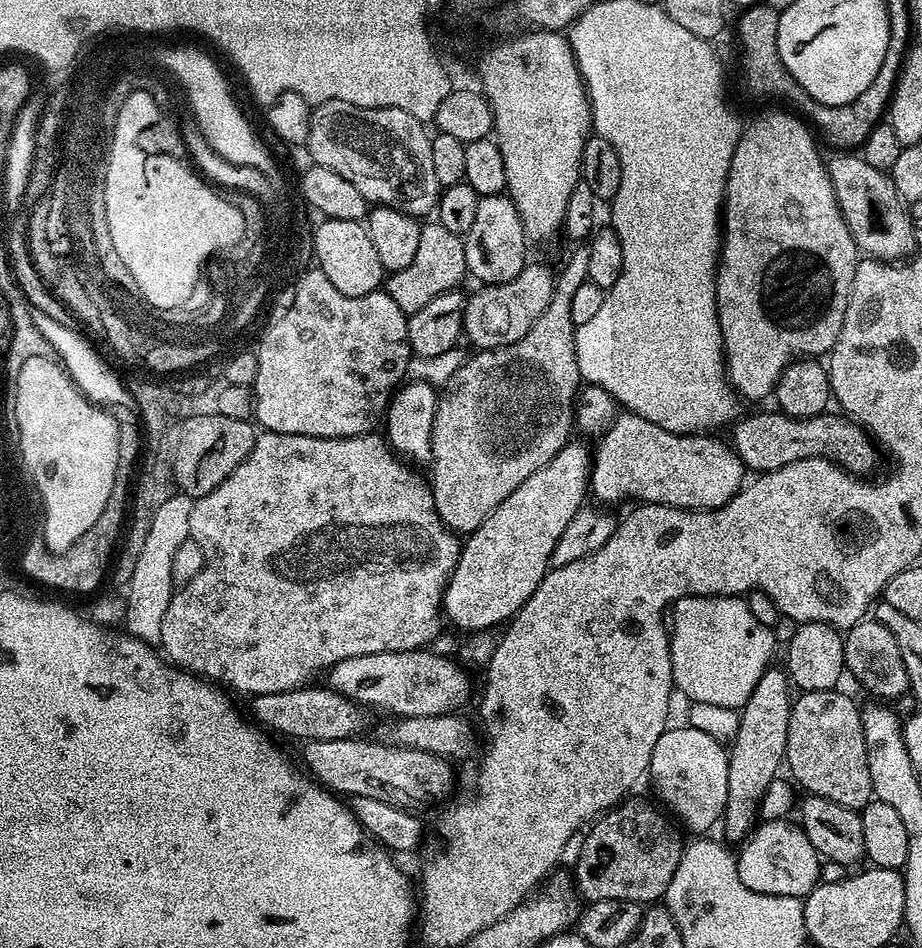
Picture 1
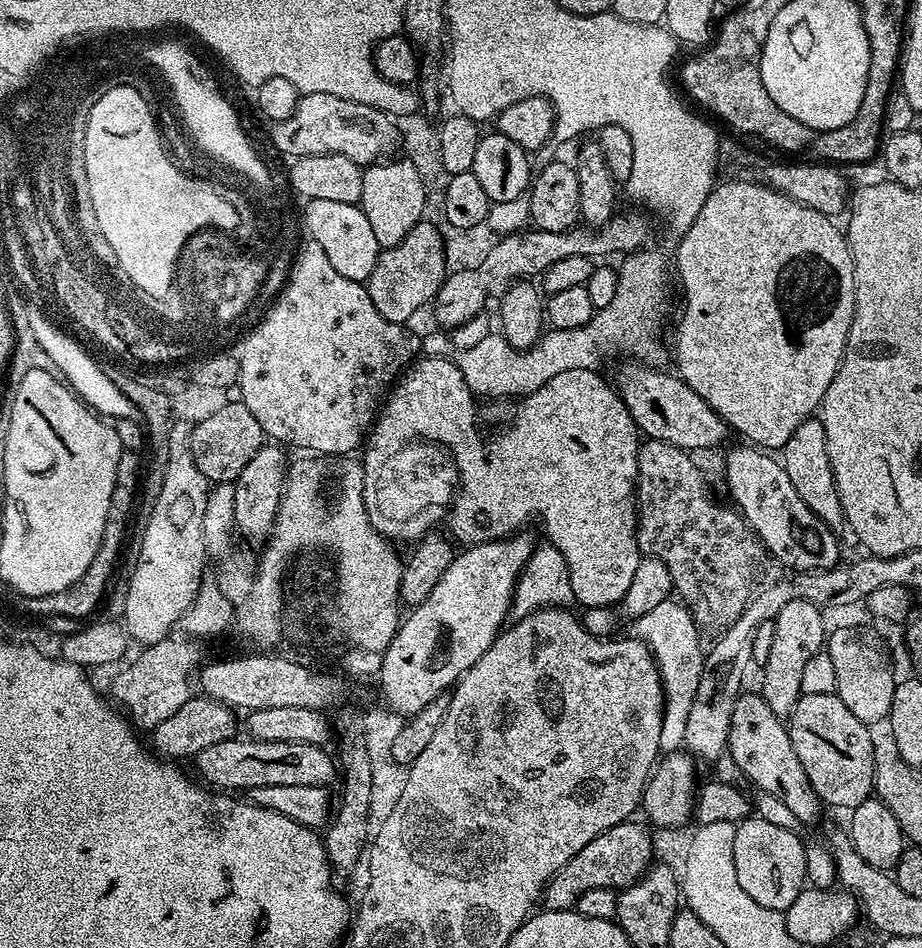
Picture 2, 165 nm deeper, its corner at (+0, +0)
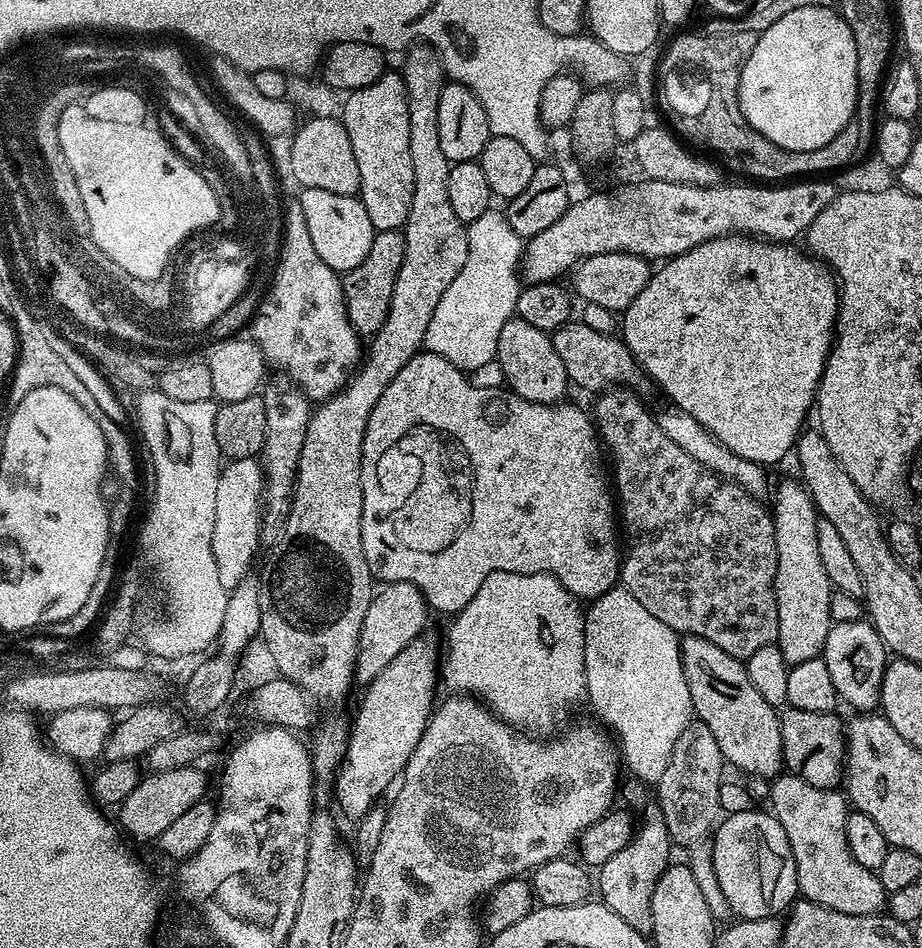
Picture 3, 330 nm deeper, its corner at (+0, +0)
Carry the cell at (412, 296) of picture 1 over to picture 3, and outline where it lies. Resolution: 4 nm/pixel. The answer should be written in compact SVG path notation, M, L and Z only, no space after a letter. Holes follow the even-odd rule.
M403 231L377 232L370 246L370 254L366 254L366 258L361 264L354 266L354 270L343 273L346 314L361 337L375 336L382 322L386 322L386 314L390 310L390 302L394 294L394 282L398 278L398 270L402 266L403 257Z

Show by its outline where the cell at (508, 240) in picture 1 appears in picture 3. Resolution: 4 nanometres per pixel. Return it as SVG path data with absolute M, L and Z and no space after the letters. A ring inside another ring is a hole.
M513 315L506 326L502 326L495 361L504 375L504 384L513 394L530 402L561 403L565 399L564 391L570 388L566 367L562 366L562 358L558 358L558 350L554 350L551 335L538 330L538 326L530 326L521 316Z

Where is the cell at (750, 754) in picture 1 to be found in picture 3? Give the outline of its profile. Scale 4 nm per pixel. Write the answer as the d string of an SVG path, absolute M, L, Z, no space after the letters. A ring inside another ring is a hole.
M796 478L782 481L776 488L776 505L771 505L770 511L776 521L776 605L778 606L776 643L780 645L786 662L791 666L798 662L806 662L806 658L814 658L823 653L824 643L833 626L830 598L834 589L830 578L826 578L826 570L818 554L816 529L818 513L808 489Z

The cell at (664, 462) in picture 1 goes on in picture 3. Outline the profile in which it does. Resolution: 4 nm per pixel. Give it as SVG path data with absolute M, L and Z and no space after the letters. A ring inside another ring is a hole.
M421 350L417 352L414 358L410 358L410 362L406 362L406 366L402 366L402 370L398 370L394 382L390 382L390 386L386 386L382 398L378 398L378 402L366 422L366 434L362 442L362 462L360 463L360 473L362 474L362 550L366 554L366 562L370 566L373 577L384 584L410 582L414 586L418 586L418 590L422 590L424 601L426 601L433 613L448 612L447 614L455 614L462 611L478 594L482 582L486 582L486 578L495 572L513 572L514 574L551 573L558 582L562 582L562 586L566 586L566 590L570 590L572 596L584 602L594 601L600 595L604 595L607 591L610 591L611 588L617 587L620 578L622 540L621 537L620 540L616 537L616 528L618 532L618 508L614 503L614 492L610 487L609 473L608 476L604 473L604 460L606 464L606 456L602 451L602 441L597 433L593 417L589 413L587 416L578 405L568 403L539 404L538 402L530 402L521 396L516 396L512 391L505 390L503 387L479 388L478 386L474 386L471 379L465 373L461 372L460 369L453 366L450 362L446 362L446 358L442 358L438 354L427 350Z

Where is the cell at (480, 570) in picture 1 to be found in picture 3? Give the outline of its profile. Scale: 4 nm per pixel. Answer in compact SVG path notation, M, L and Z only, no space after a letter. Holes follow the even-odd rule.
M427 638L415 640L398 654L398 658L394 658L394 662L390 662L390 666L386 666L386 670L382 670L382 674L378 674L378 678L374 678L372 684L363 689L364 697L360 700L356 721L351 721L346 754L344 761L340 763L340 771L336 774L334 785L334 804L340 807L341 817L344 815L351 822L360 821L370 808L378 803L382 797L380 795L388 787L391 789L404 775L406 762L410 762L410 754L414 754L414 746L418 746L428 725L428 718L434 710L432 691L436 688L436 680L438 684L441 660L441 649L436 649L434 641Z

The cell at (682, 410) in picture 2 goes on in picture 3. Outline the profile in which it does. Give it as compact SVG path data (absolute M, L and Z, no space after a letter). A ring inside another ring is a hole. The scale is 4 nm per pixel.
M569 322L551 333L551 338L554 350L558 350L558 358L562 358L562 366L566 367L569 381L575 387L598 394L605 388L636 386L640 380L643 381L643 369L619 335L598 334L598 330L590 330L590 326Z

